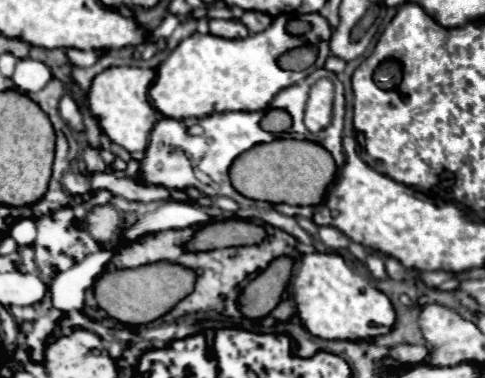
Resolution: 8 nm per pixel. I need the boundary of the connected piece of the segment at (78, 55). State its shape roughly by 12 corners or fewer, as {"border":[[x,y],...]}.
{"border":[[66,50],[74,66],[92,66],[98,60],[96,50]]}

